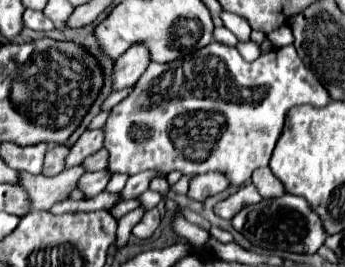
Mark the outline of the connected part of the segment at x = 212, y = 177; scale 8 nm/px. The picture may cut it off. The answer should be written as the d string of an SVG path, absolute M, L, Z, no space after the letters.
M210 171L206 175L198 175L196 179L192 179L188 197L196 199L196 201L204 201L206 197L216 195L216 193L228 189L228 187L230 187L230 181L228 181L228 177L224 173Z

